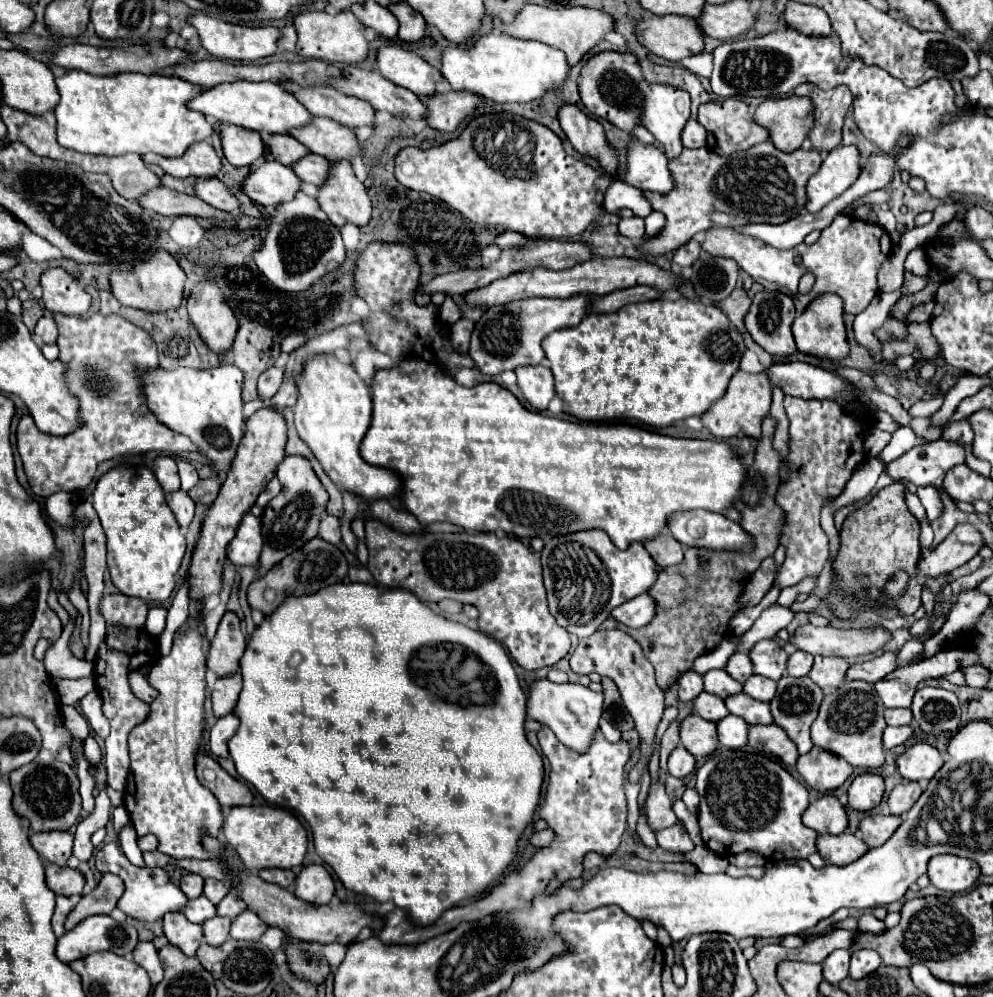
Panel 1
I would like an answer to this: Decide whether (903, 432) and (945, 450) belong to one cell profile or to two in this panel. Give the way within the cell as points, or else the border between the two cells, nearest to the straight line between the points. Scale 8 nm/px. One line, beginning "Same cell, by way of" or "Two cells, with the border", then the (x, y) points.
Two cells, with the border (885, 466), (894, 461), (894, 459), (902, 457), (912, 447), (926, 445), (927, 442)

